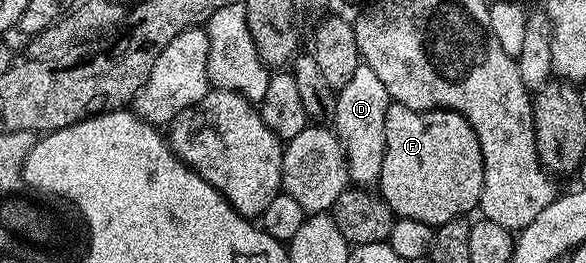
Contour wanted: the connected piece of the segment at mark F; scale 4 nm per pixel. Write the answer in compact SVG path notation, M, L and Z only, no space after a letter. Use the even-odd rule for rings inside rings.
M390 104L379 192L397 217L419 219L419 223L436 227L476 210L482 191L483 151L463 115L450 109L423 110Z

